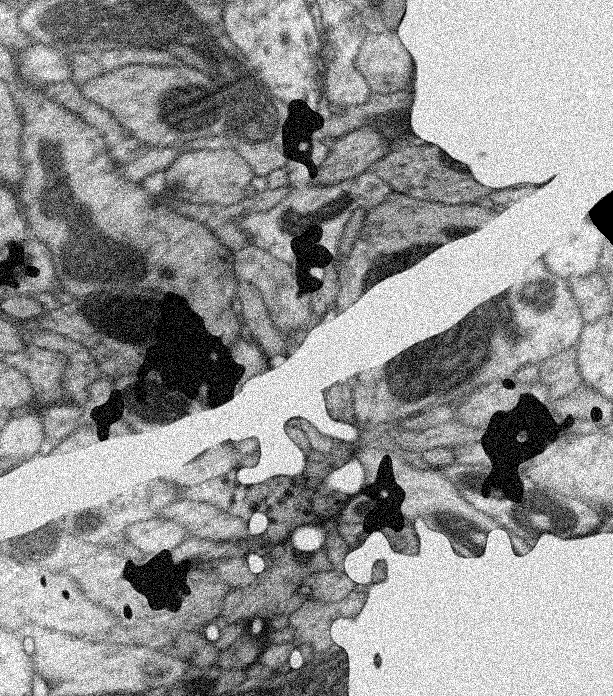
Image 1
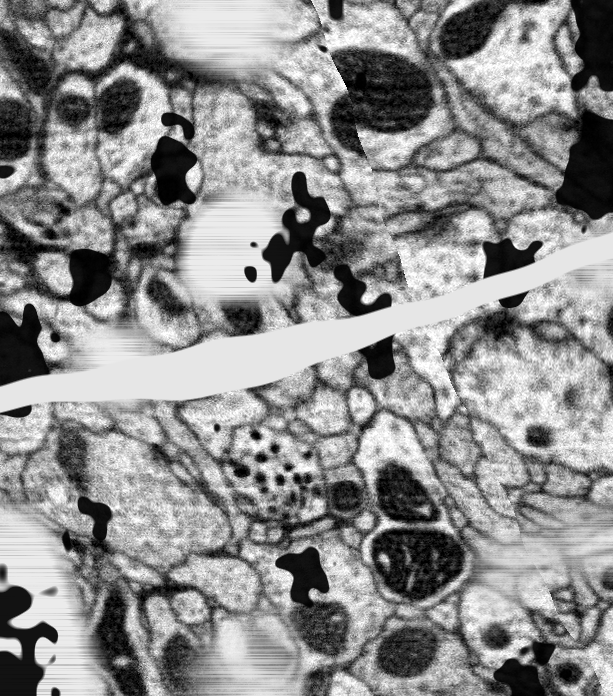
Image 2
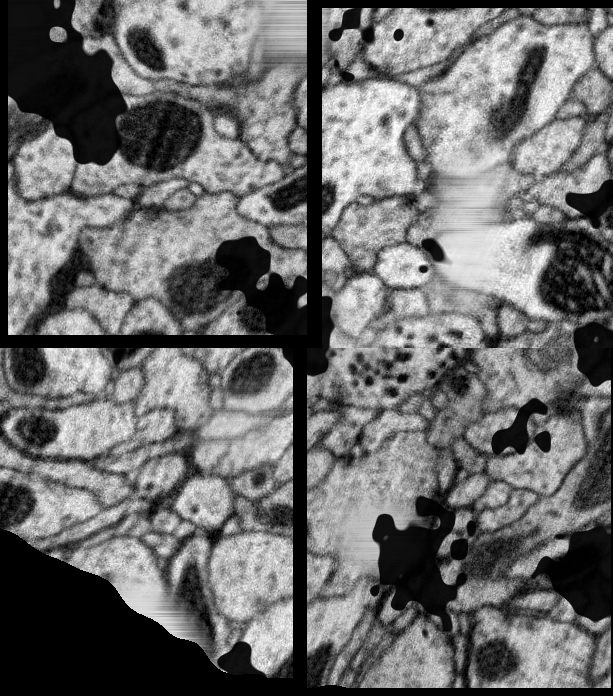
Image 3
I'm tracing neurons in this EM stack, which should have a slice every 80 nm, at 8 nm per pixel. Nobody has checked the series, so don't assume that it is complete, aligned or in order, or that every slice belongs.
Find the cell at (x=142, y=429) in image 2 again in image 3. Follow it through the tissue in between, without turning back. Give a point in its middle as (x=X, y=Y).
(x=354, y=421)

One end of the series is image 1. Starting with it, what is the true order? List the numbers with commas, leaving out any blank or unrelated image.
1, 3, 2

